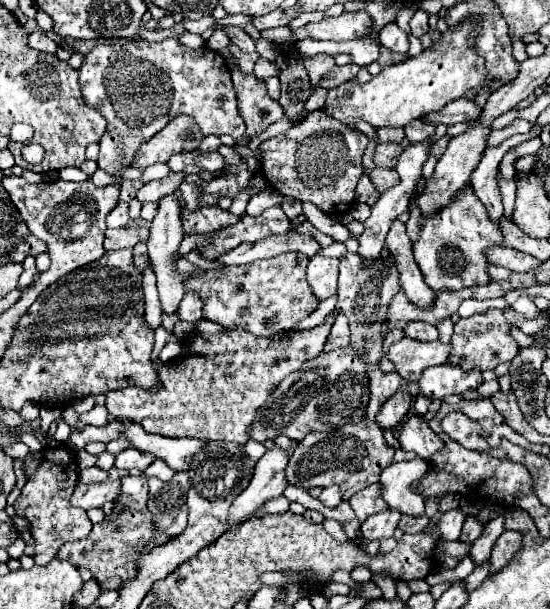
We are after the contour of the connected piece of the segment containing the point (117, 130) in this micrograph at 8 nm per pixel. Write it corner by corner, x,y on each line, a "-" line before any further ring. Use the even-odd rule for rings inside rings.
162,40
162,42
128,42
128,44
114,44
114,46
96,46
92,52
86,54
84,64
80,66
80,84
82,84
82,96
84,102
92,108
96,108
108,122
106,134
100,140
100,156
98,156
98,168
102,168
110,176
120,176
126,168
132,166
136,160
138,148
150,140
150,136
158,134
170,118
178,114
190,114
200,126
204,136
220,136
230,134
234,140
242,140
244,136
244,120
240,116
238,104
236,104
236,92
230,78
230,70
226,68
226,60
212,52
210,48
192,50
184,46
180,40

